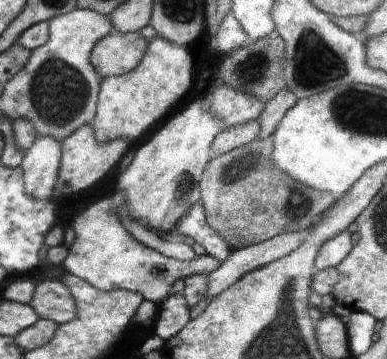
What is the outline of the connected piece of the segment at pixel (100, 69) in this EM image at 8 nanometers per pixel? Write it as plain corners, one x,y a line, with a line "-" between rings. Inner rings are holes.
113,31
95,44
90,60
95,70
105,79
129,74
137,69
147,50
147,40
141,36
141,31

